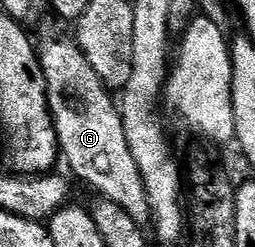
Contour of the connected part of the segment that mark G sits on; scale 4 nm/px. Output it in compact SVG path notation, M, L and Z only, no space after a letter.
M72 37L43 39L39 42L39 57L47 84L49 112L57 129L57 144L63 162L73 169L72 177L82 178L91 189L98 190L104 201L119 204L136 222L148 223L151 215L147 188L139 164L131 156L131 144L127 144L127 132L123 132L114 95L95 76L95 68L87 64L87 56L83 56Z

